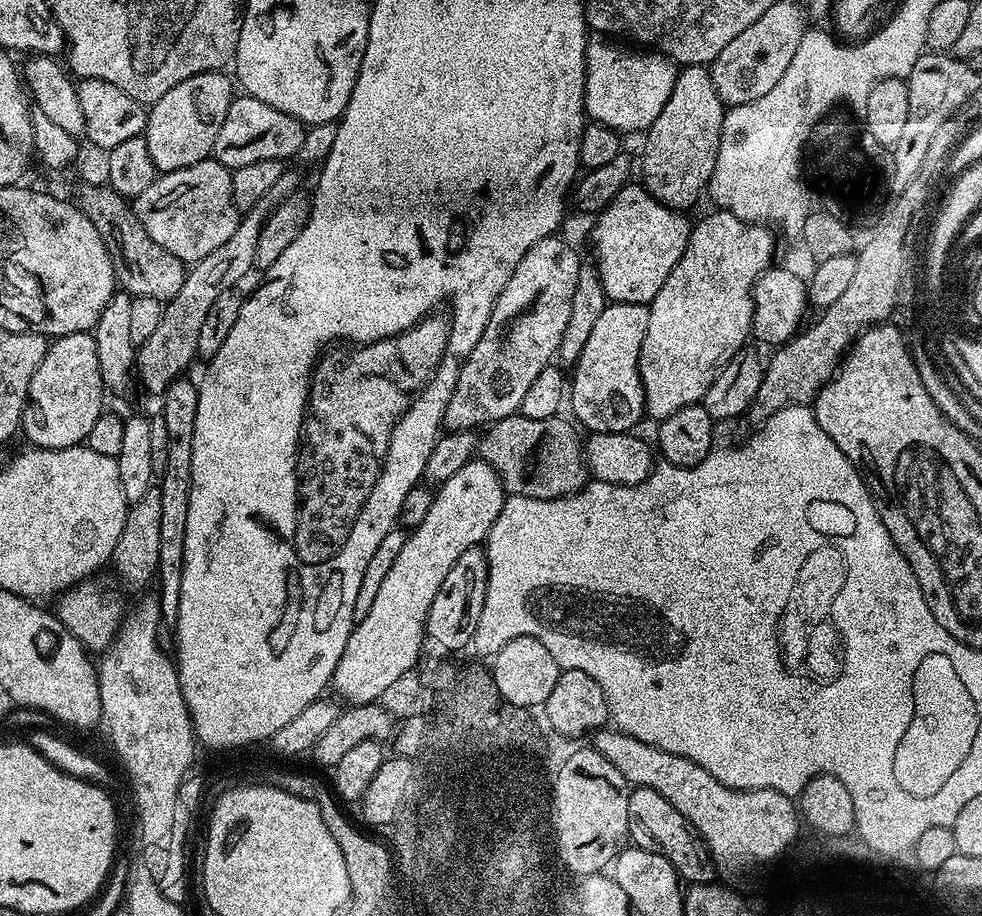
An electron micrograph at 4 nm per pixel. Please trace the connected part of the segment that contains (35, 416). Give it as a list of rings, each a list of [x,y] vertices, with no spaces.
[[[75,332],[57,336],[45,347],[38,362],[38,370],[34,370],[30,378],[28,402],[24,405],[22,436],[29,440],[29,445],[37,448],[74,448],[83,445],[95,420],[105,411],[104,396],[106,389],[98,370],[95,335],[92,332]]]

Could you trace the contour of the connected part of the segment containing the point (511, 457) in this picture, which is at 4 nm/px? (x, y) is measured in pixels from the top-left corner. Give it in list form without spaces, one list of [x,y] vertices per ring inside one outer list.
[[[515,414],[487,425],[485,432],[488,433],[478,440],[478,456],[498,474],[505,493],[557,500],[559,496],[573,496],[589,483],[590,473],[584,461],[581,433],[571,419],[564,419],[563,415],[526,418]]]

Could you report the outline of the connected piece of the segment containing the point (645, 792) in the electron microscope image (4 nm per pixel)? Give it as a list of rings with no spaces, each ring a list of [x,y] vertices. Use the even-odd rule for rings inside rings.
[[[636,786],[629,791],[628,835],[635,847],[662,854],[662,858],[671,862],[689,885],[711,884],[717,879],[718,869],[708,848],[694,839],[688,821],[674,810],[674,806],[670,806],[670,802],[666,802],[666,798],[662,798],[662,794],[658,794],[658,790]]]

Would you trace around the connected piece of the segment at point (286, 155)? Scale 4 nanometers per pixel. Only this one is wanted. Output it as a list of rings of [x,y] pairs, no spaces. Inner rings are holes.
[[[240,94],[233,99],[230,110],[226,110],[218,138],[214,138],[211,159],[229,170],[250,166],[250,162],[259,160],[288,162],[298,156],[305,131],[306,126],[298,118],[274,110],[274,106],[266,106],[266,102],[258,102],[258,98]]]

